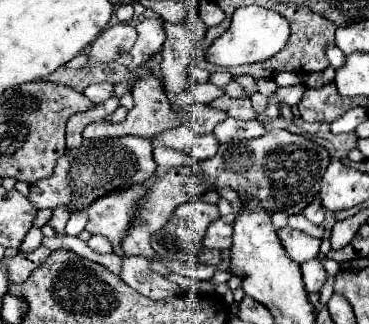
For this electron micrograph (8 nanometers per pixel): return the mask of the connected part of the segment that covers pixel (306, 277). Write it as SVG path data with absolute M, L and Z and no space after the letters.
M317 259L305 261L301 265L301 273L303 273L303 283L307 293L319 292L321 285L325 283L325 277L327 277L321 261L317 261Z

